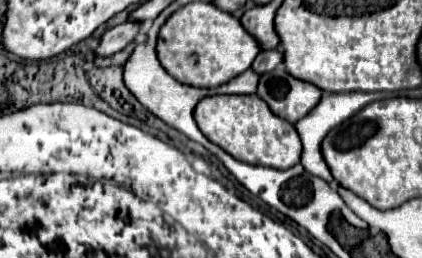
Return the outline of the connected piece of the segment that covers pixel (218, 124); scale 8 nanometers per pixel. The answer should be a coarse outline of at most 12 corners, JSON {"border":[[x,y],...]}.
{"border":[[257,94],[209,96],[199,130],[233,158],[287,170],[301,140]]}

